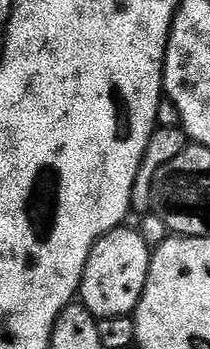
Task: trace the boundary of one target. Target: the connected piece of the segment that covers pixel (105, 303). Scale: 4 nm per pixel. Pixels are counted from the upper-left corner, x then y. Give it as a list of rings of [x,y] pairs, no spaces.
[[[119,228],[109,230],[103,238],[98,239],[96,245],[86,261],[86,267],[82,273],[82,285],[80,287],[80,302],[86,307],[89,314],[95,318],[111,318],[112,316],[133,315],[138,307],[138,302],[142,299],[142,293],[148,280],[150,271],[150,260],[152,257],[152,248],[144,242],[137,229]]]

